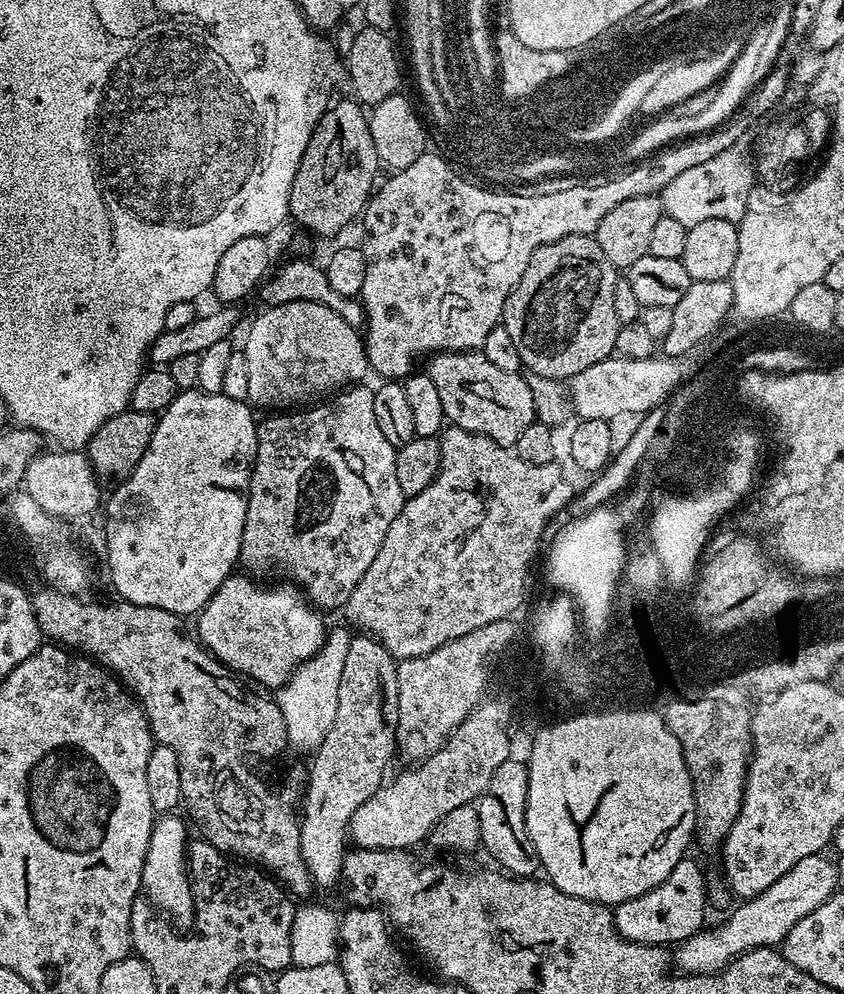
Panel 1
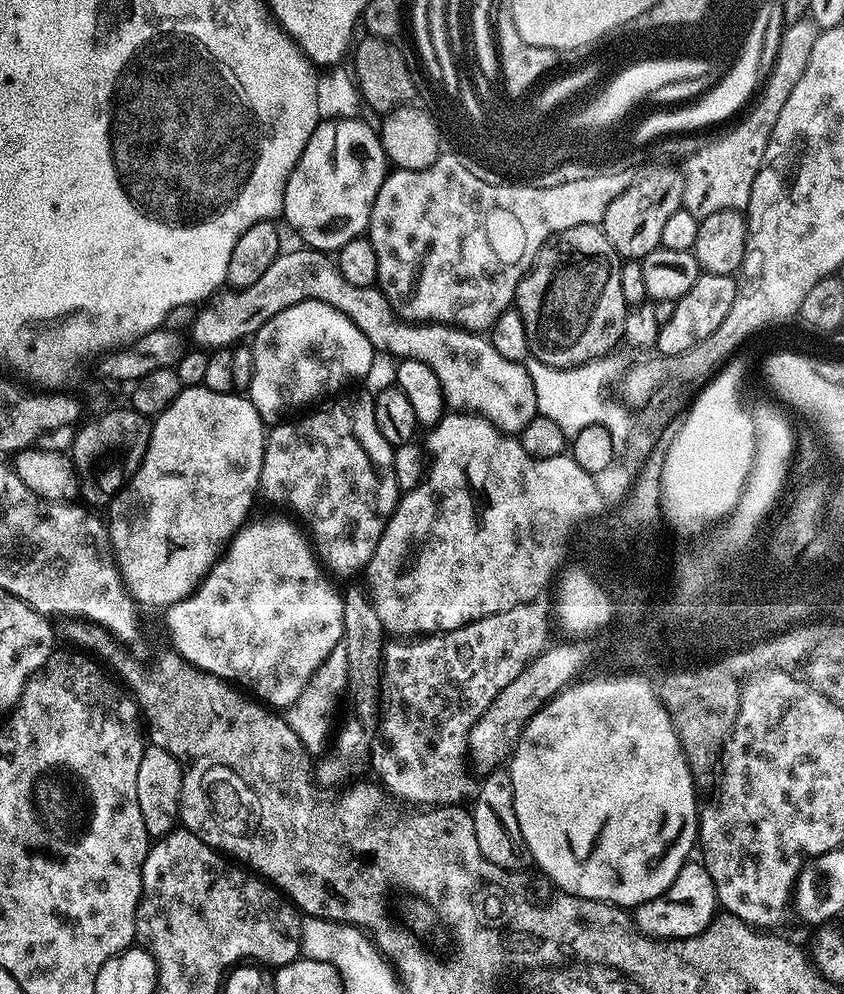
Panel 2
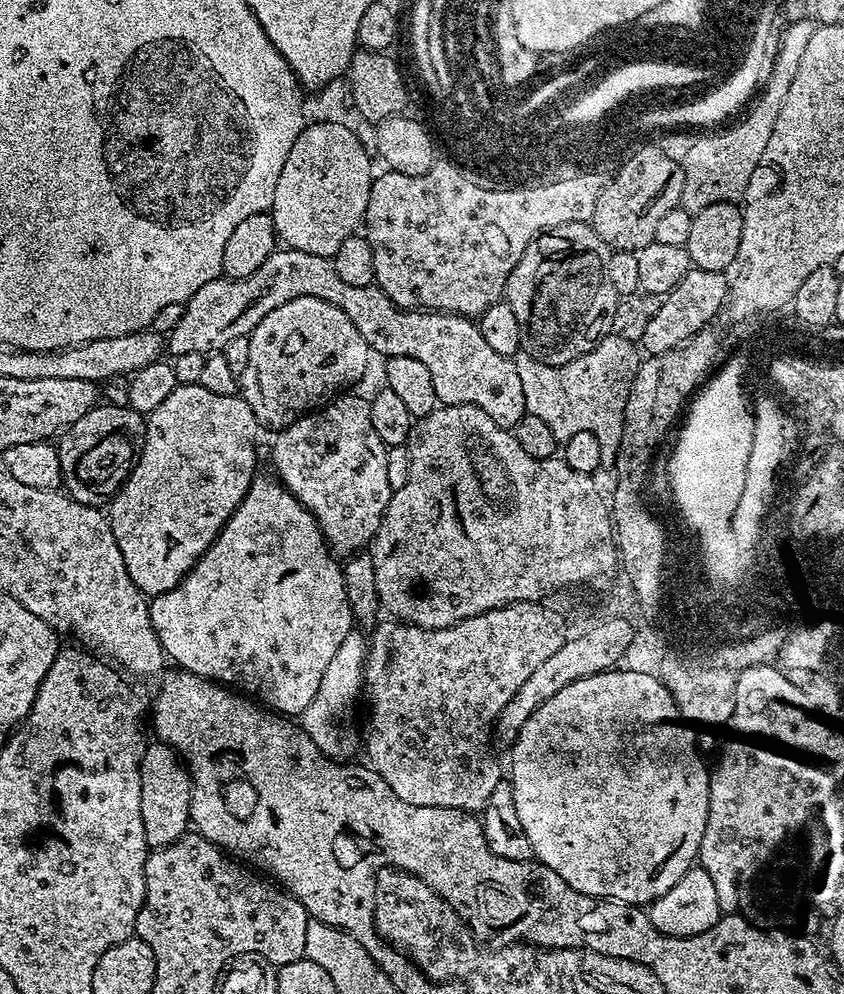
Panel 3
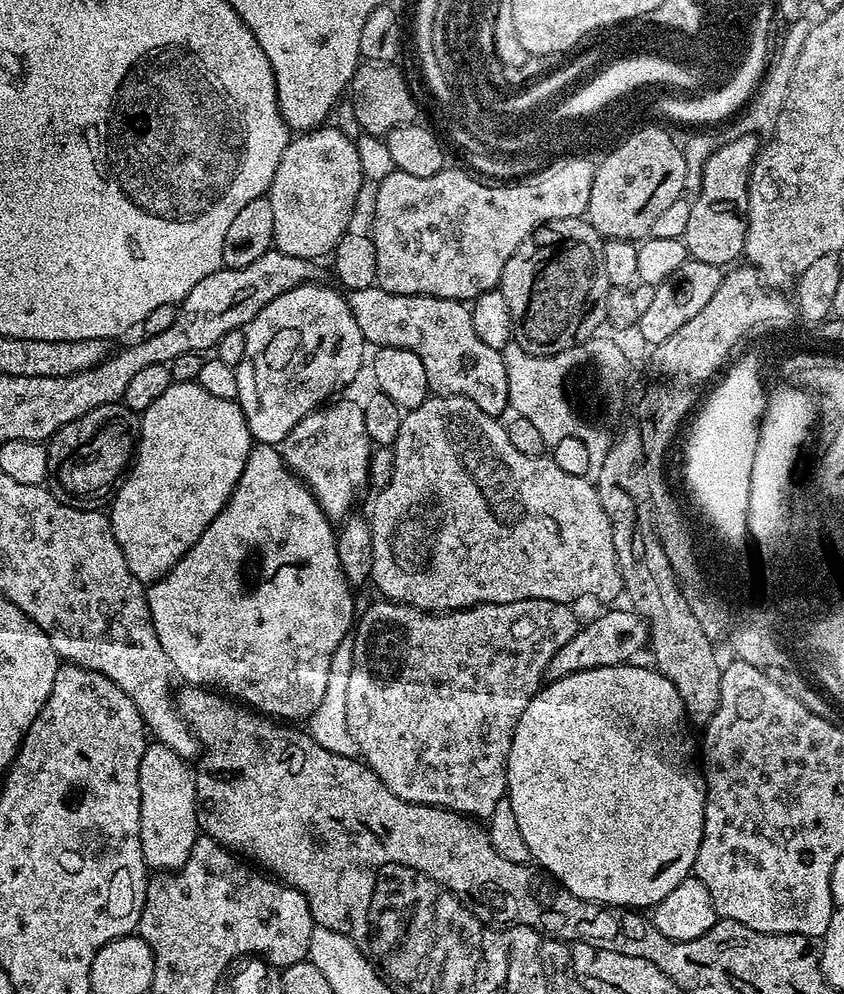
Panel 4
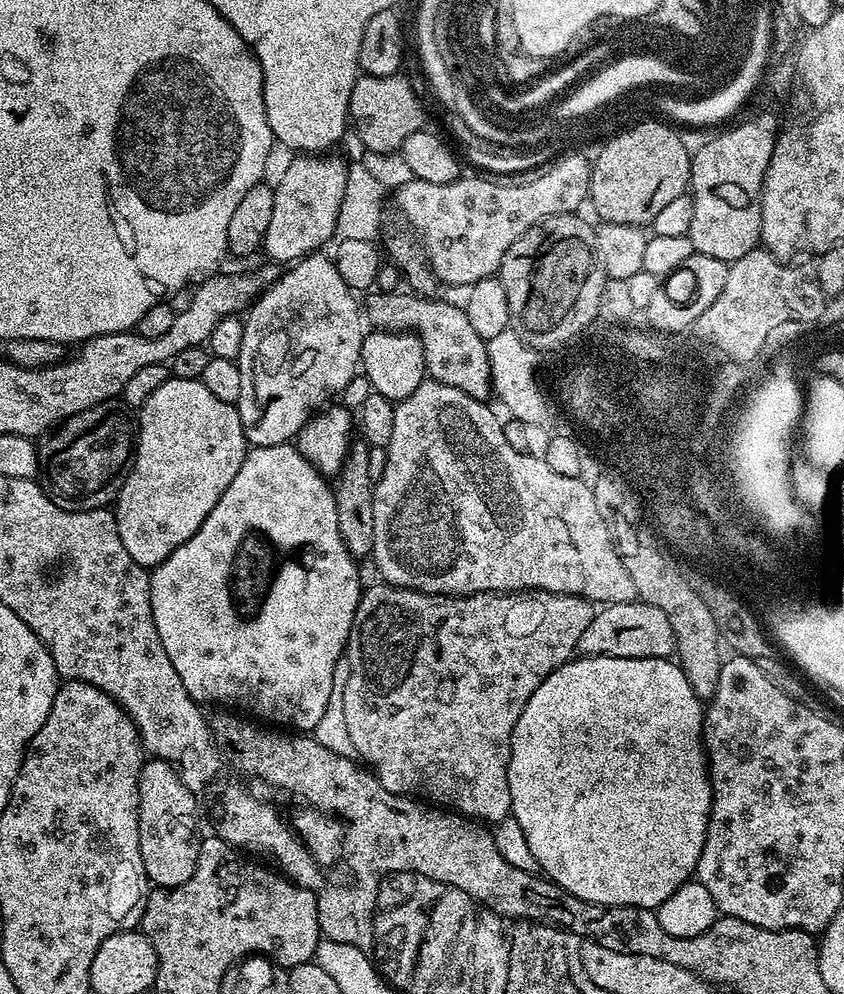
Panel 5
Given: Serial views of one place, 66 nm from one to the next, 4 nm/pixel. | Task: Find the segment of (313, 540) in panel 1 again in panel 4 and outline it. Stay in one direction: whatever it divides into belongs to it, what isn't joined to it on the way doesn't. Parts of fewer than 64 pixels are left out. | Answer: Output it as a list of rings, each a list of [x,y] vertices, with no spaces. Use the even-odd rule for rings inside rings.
[[[333,399],[306,414],[279,445],[288,469],[307,484],[320,509],[333,522],[343,521],[355,509],[352,507],[363,494],[364,487],[369,487],[374,451],[373,442],[366,434],[363,403],[340,399]]]

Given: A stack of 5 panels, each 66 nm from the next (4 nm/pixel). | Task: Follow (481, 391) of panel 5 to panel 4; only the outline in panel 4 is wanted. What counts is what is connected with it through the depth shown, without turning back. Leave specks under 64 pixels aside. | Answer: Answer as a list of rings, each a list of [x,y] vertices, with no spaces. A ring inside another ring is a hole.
[[[378,286],[348,292],[346,299],[358,330],[376,348],[401,348],[422,358],[428,387],[441,396],[464,396],[478,410],[494,417],[509,407],[507,372],[499,348],[486,346],[474,334],[472,309],[467,303],[433,296],[390,294]]]

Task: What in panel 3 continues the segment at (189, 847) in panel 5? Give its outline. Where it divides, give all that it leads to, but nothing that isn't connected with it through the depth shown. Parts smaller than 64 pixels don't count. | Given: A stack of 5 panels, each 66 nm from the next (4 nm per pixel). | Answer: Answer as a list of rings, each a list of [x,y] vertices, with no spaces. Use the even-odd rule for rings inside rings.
[[[152,742],[140,759],[140,785],[142,786],[142,826],[146,830],[149,849],[164,848],[189,831],[188,790],[190,777],[180,755],[170,745]]]

